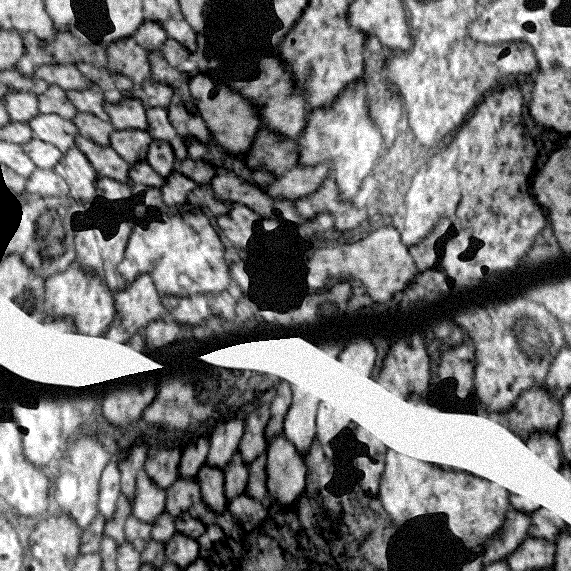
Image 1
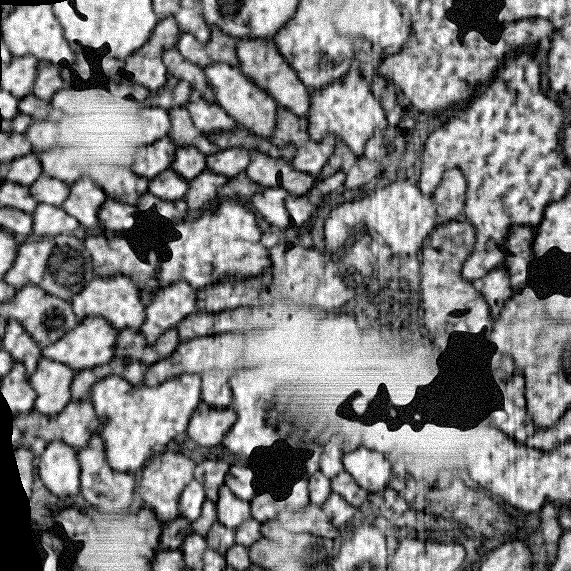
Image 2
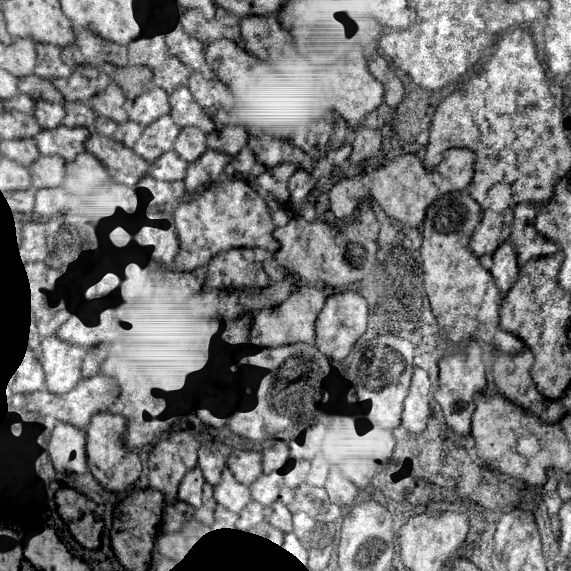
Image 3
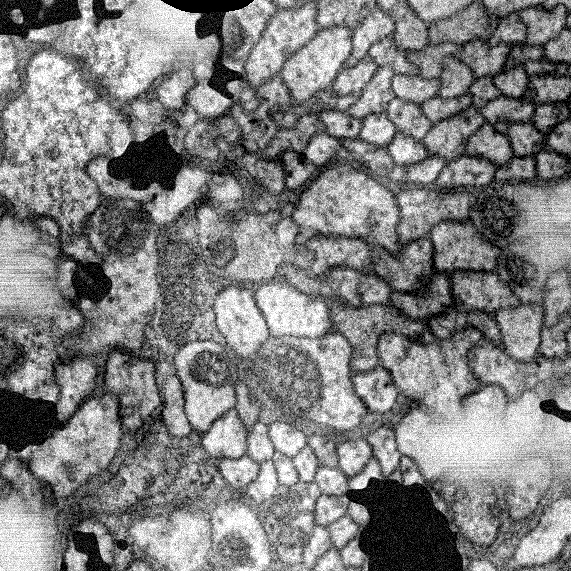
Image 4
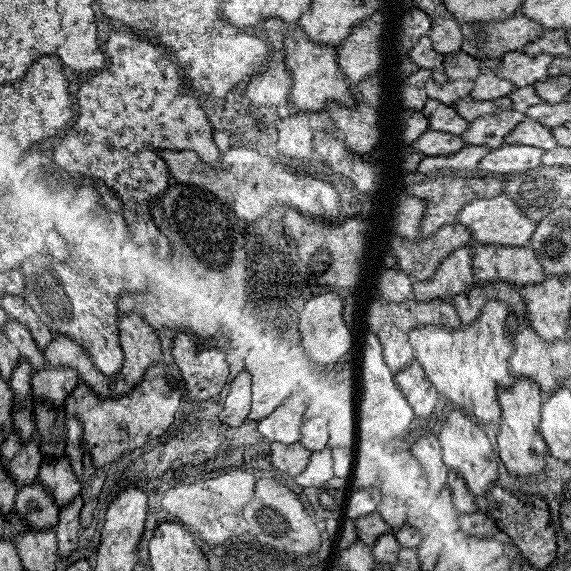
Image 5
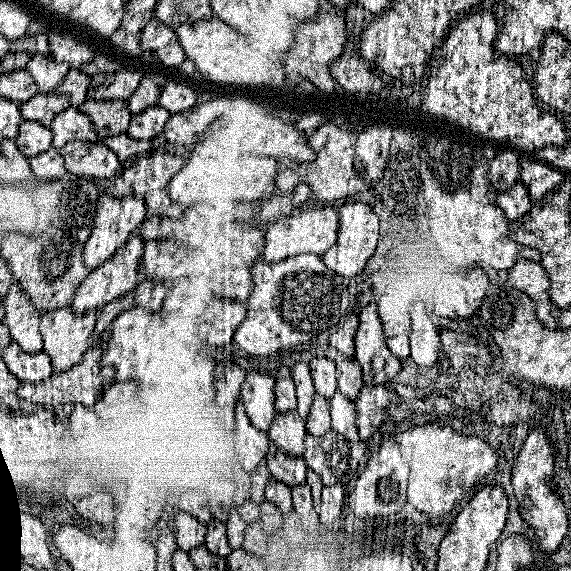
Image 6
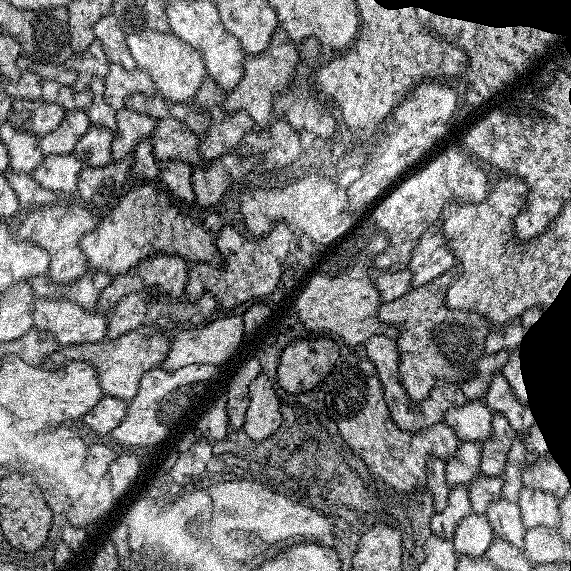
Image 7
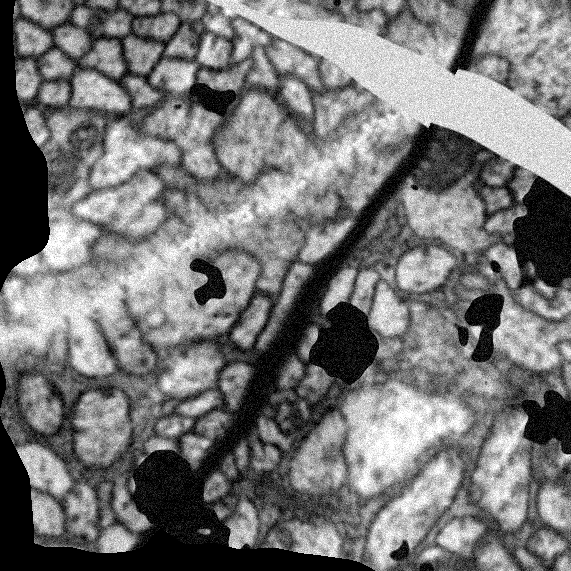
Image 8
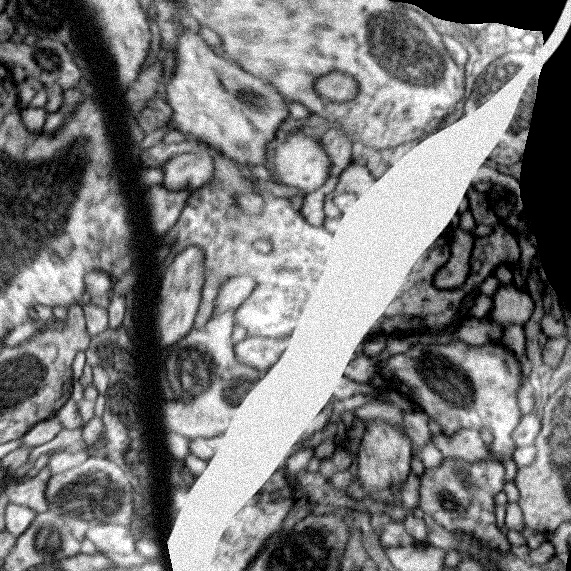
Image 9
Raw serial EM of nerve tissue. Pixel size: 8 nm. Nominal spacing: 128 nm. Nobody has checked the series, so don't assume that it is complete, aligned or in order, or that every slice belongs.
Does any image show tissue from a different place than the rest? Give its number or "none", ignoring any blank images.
9

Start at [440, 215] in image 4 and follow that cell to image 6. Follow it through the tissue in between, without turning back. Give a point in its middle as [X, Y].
[149, 176]

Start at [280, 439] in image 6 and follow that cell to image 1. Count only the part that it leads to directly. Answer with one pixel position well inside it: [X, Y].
[181, 496]

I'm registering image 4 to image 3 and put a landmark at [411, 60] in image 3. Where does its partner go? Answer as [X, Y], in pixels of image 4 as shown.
[146, 75]

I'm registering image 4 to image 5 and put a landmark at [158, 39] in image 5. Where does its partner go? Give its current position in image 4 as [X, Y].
[79, 47]

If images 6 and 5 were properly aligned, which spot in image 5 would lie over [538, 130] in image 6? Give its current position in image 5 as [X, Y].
[79, 142]

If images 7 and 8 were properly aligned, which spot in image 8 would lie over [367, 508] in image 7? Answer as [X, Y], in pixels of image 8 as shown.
[498, 408]

